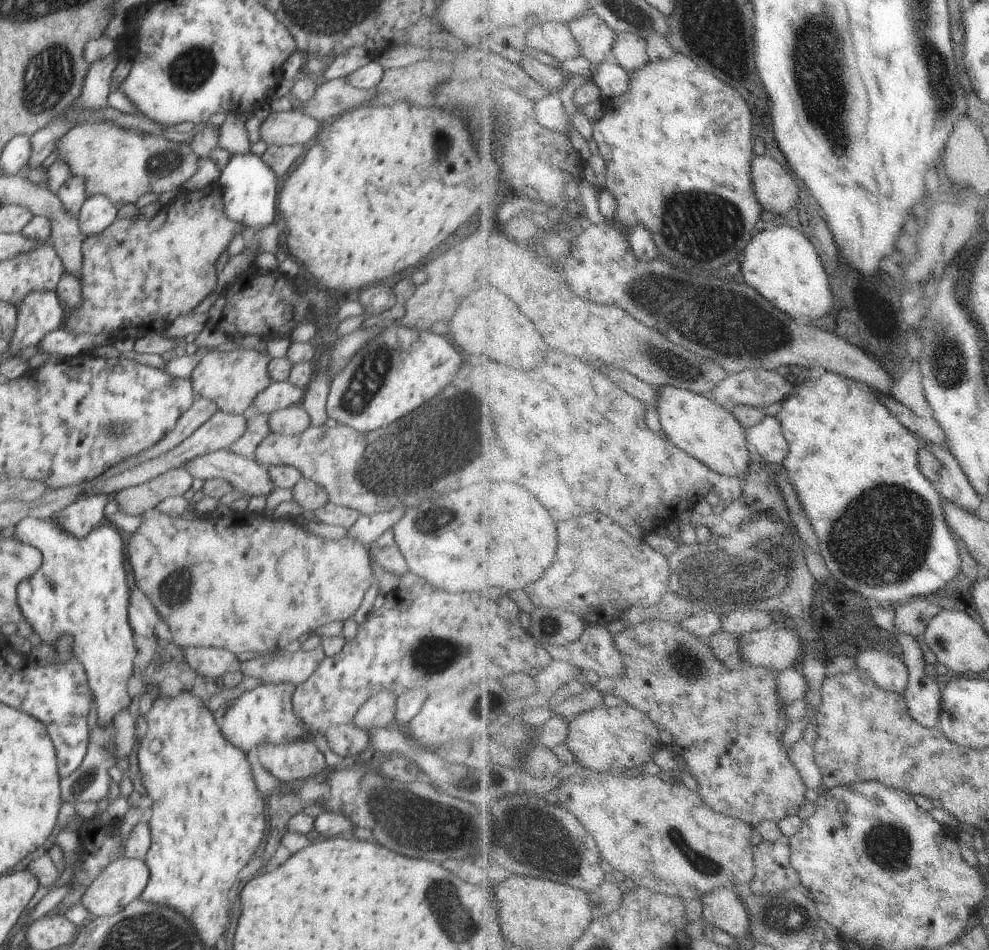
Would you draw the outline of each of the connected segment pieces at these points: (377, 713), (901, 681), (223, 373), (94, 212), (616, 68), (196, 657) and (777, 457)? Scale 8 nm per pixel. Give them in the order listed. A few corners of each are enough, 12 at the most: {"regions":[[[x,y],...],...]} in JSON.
{"regions":[[[382,691],[359,706],[352,724],[392,726],[397,697]],[[882,650],[857,657],[880,688],[904,695],[911,670]],[[209,351],[189,377],[220,411],[248,415],[271,382],[266,352]],[[105,196],[87,197],[77,216],[84,236],[117,219]],[[613,58],[598,66],[592,80],[602,101],[631,89],[631,74]],[[186,647],[186,664],[207,680],[238,670],[226,649]],[[780,417],[747,430],[751,447],[784,465],[791,444]]]}

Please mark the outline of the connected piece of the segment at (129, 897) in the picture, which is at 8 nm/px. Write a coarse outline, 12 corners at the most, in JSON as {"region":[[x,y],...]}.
{"region":[[113,860],[80,901],[90,916],[114,916],[139,898],[144,860]]}

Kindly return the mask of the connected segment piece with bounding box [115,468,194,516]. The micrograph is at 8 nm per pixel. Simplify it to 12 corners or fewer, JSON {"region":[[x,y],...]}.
{"region":[[172,469],[118,491],[124,514],[136,516],[182,497],[193,480]]}

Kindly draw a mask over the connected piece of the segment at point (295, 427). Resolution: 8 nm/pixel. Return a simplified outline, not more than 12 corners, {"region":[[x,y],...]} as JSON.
{"region":[[304,407],[269,413],[272,433],[300,435],[311,426]]}

